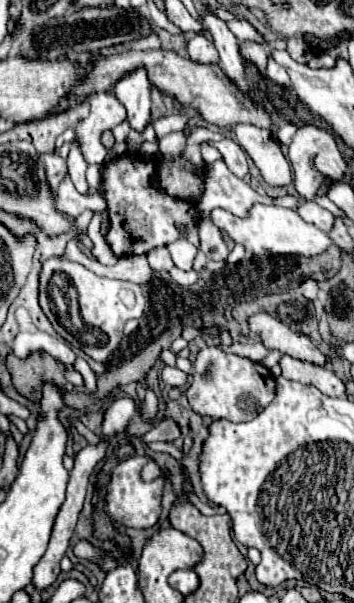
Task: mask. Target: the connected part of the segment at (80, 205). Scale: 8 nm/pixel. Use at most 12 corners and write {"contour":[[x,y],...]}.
{"contour":[[66,176],[58,188],[58,210],[78,218],[87,209],[103,211],[97,191],[82,196]]}

